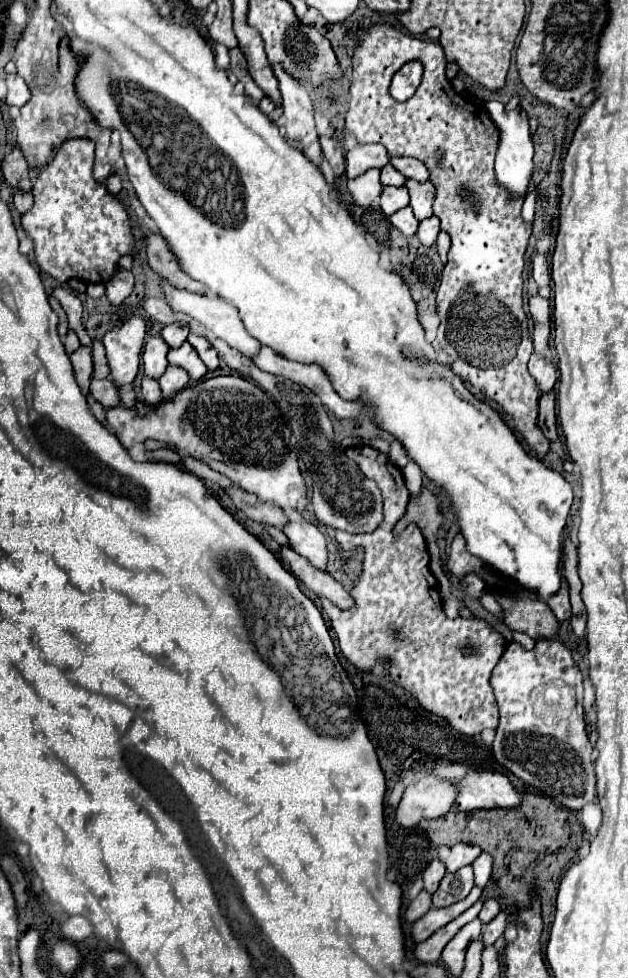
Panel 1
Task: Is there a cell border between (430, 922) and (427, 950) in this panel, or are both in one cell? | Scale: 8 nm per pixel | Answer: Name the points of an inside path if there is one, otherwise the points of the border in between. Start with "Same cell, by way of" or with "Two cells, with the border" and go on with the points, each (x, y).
Two cells, with the border (417, 944), (426, 941), (430, 935), (433, 935), (444, 925), (448, 925), (450, 921), (456, 919), (458, 915), (461, 915), (468, 909)

